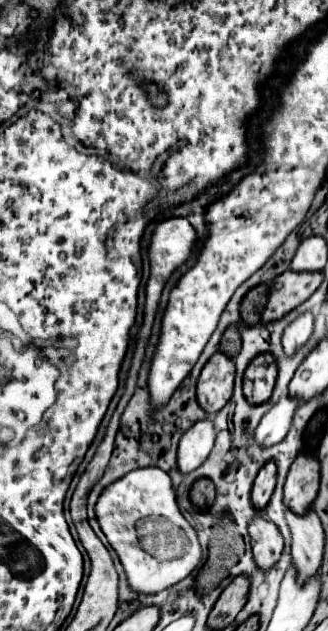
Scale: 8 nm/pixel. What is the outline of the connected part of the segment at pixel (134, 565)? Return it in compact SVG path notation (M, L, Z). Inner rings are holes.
M159 467L133 469L125 477L107 485L107 489L103 489L103 493L97 499L95 515L97 515L99 527L105 533L109 545L115 549L115 553L121 559L121 565L125 567L129 585L139 593L153 595L167 587L173 587L175 583L179 583L181 579L191 575L191 571L201 561L201 545L199 545L197 533L179 511L171 477ZM151 515L169 517L169 521L177 521L177 525L181 525L181 529L185 529L185 537L189 537L189 549L185 549L185 557L177 557L177 561L157 561L157 557L149 557L149 553L145 553L145 549L137 541L135 523L139 519L151 517Z

